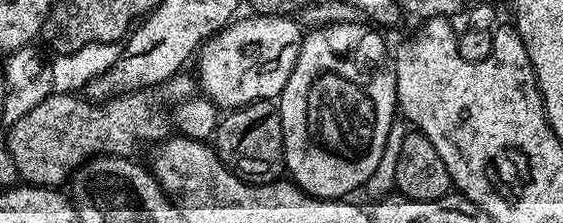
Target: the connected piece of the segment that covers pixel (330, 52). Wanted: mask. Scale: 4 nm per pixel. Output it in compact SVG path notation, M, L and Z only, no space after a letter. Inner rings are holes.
M337 20L332 26L323 26L306 35L303 46L297 56L297 64L285 84L285 88L279 94L277 105L281 124L283 125L283 160L285 170L293 179L300 190L314 194L317 198L342 199L351 196L355 189L363 188L372 176L373 170L377 168L377 162L386 146L386 138L389 136L390 126L397 122L397 99L395 94L377 94L375 98L367 88L367 82L359 82L355 86L347 84L347 98L353 98L361 104L361 110L365 112L367 120L375 120L375 114L379 114L377 132L375 134L347 134L347 110L341 106L327 106L319 118L327 118L329 130L339 134L339 146L333 148L327 142L321 142L319 134L307 134L305 132L305 94L313 94L317 80L321 78L323 70L333 68L339 70L339 80L347 82L347 62L339 56L347 56L347 20ZM311 82L311 86L309 86ZM396 114L396 116L395 116ZM292 174L292 175L291 175Z

